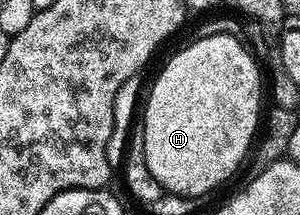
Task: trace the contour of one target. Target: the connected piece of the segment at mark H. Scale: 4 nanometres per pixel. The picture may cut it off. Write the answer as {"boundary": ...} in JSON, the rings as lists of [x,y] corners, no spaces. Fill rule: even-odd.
{"boundary":[[[205,35],[175,52],[149,91],[143,120],[147,169],[170,195],[204,197],[208,191],[223,186],[240,169],[245,154],[247,159],[254,146],[262,119],[261,71],[248,49],[233,35]]]}

